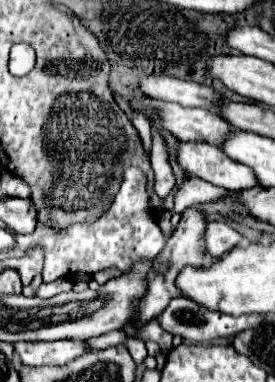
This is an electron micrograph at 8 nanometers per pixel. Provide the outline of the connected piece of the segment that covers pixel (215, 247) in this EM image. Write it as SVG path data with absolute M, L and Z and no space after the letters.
M209 222L203 232L205 256L219 258L225 252L229 252L233 246L237 246L241 242L241 238L243 236L239 232L235 232L231 226L227 226L225 222Z

